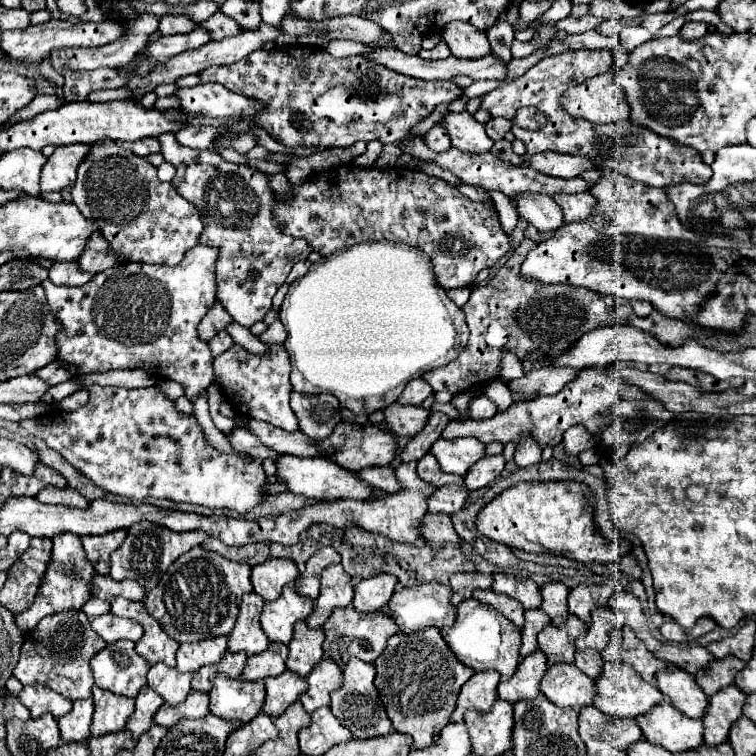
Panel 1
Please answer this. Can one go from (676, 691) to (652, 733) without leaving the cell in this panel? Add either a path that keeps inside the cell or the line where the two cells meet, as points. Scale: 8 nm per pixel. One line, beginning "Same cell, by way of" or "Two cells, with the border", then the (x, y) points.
Two cells, with the border (665, 699), (687, 717), (702, 719)

